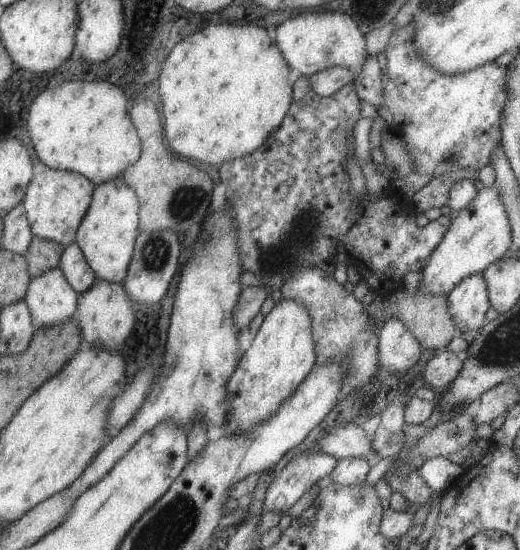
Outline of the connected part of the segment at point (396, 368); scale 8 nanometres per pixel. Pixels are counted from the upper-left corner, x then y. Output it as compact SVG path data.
M389 319L379 329L378 360L391 373L405 373L423 353L423 348L411 332L397 319Z

